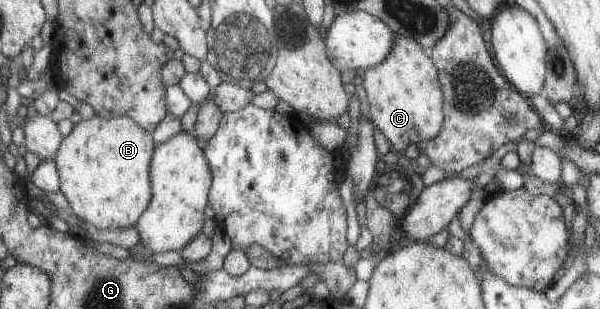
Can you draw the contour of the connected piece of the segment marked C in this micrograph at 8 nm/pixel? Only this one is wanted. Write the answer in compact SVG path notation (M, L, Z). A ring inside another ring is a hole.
M394 33L394 48L386 60L376 67L364 70L363 86L368 98L369 117L376 128L385 135L390 142L393 152L403 152L408 145L417 145L436 137L442 129L444 121L443 93L438 81L438 71L432 59L432 48L424 49L418 41L402 37Z

